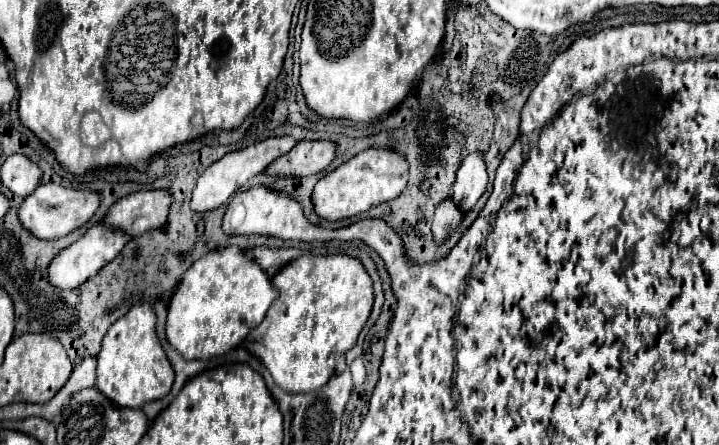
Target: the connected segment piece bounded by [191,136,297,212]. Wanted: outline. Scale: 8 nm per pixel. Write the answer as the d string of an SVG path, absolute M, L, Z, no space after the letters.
M275 136L275 138L267 138L263 142L257 142L257 144L251 144L243 150L237 150L237 152L231 152L231 154L225 154L221 160L213 162L197 180L197 186L193 190L193 198L191 198L191 208L195 212L209 212L209 210L215 210L219 206L223 206L239 188L243 188L255 174L263 172L273 160L277 160L279 156L287 154L293 146L297 144L295 138L291 136Z

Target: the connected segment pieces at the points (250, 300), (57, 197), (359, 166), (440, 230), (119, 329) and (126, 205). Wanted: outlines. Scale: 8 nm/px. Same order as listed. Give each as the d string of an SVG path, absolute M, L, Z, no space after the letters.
M237 246L213 250L201 256L183 274L169 304L165 336L185 360L209 360L221 356L239 346L249 330L261 324L275 296L277 292L271 286L269 276Z
M41 184L21 204L19 220L33 236L37 236L41 240L59 240L65 234L71 234L73 230L77 230L85 222L89 222L99 206L101 206L101 194L99 192L91 192L91 190L83 192L83 190L63 188L59 184Z
M369 148L365 152L359 152L345 164L341 164L337 170L329 172L315 184L311 196L313 208L325 220L351 218L361 212L367 212L377 204L395 200L405 190L407 180L409 180L409 162L405 160L403 154L389 148Z
M451 198L443 200L437 206L433 218L433 236L437 238L437 242L443 242L451 232L455 232L461 220L463 220L463 212L457 208L457 204Z
M135 304L119 318L103 338L101 352L97 356L97 390L103 392L115 406L141 408L145 402L159 400L169 394L175 380L175 372L157 336L157 316L147 304Z
M159 188L151 192L135 192L109 208L105 224L123 230L129 236L141 236L143 232L159 228L167 222L169 206L171 190Z

